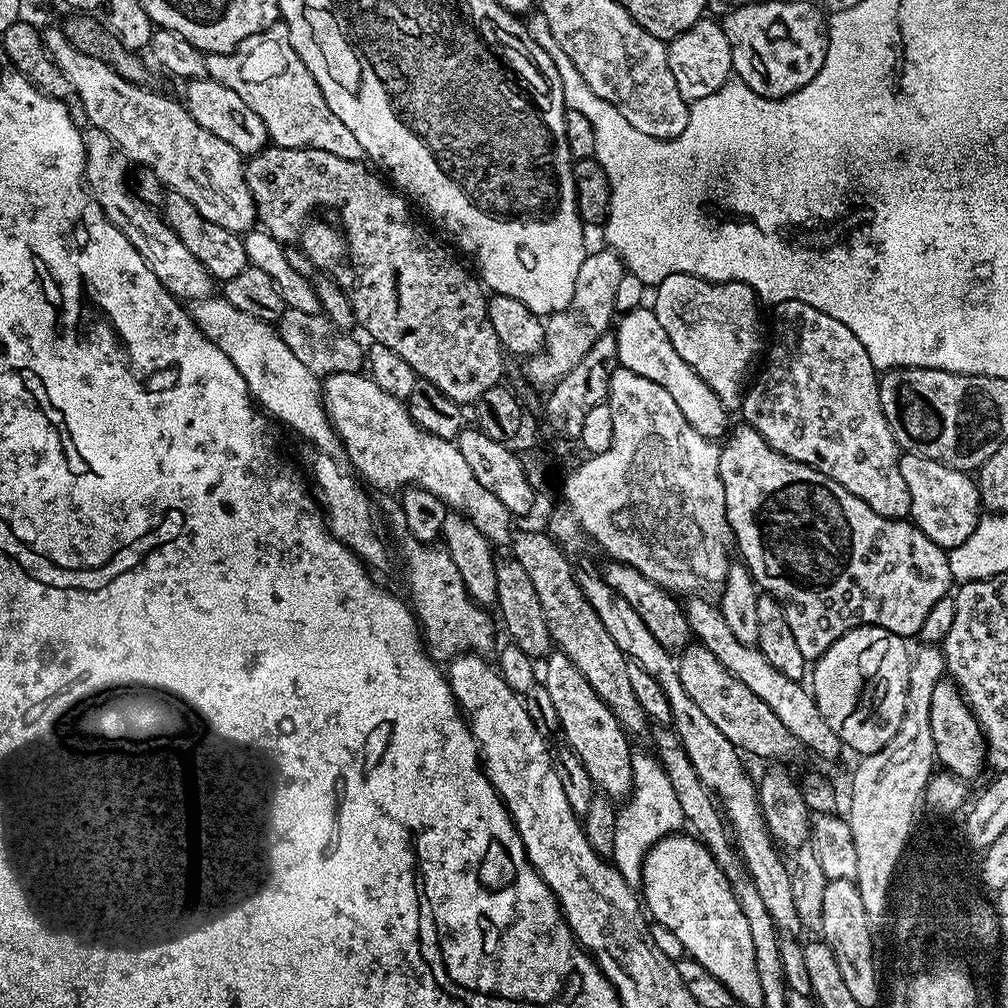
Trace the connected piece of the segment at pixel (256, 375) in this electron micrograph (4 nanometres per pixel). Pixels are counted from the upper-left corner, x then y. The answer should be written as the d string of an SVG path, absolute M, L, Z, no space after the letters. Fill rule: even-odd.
M223 298L195 301L190 311L193 322L200 327L202 334L206 334L206 338L217 344L226 358L238 366L238 374L246 378L246 386L253 401L269 417L277 416L298 435L313 440L323 455L341 455L340 440L324 412L321 377L302 366L302 361L291 352L286 342L282 342L279 331L269 321L254 318L230 306L230 302Z

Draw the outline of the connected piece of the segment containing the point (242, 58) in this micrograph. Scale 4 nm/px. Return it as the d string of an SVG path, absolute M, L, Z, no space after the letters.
M277 22L271 28L267 28L265 32L260 33L249 52L246 50L247 47L241 46L235 52L211 53L207 57L208 76L222 82L222 86L230 86L230 90L234 90L234 94L238 94L238 98L242 98L242 102L246 102L250 106L250 110L254 110L254 114L258 114L262 118L262 122L266 122L268 139L275 147L317 148L326 150L330 154L338 154L338 158L363 161L365 154L358 138L354 138L354 130L346 127L342 123L342 118L338 118L338 114L334 114L334 110L330 110L318 82L314 82L310 70L292 49L292 43L288 41L287 34L287 26L282 22Z

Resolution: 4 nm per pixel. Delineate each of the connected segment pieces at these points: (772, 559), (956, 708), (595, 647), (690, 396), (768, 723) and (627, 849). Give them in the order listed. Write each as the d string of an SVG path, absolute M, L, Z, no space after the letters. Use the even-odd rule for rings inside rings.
M743 422L737 424L737 428L735 425L731 429L730 435L723 441L718 462L722 490L726 490L728 527L734 537L735 547L740 547L741 557L739 556L739 559L744 567L751 572L757 585L767 595L773 596L782 606L782 610L786 614L786 622L790 622L790 630L794 634L794 643L798 645L798 650L802 650L804 661L819 660L822 654L826 654L826 650L830 650L830 646L834 646L834 642L838 642L838 638L842 638L855 628L871 626L885 628L905 638L919 637L922 626L926 622L926 614L930 614L930 610L934 610L934 602L949 595L950 589L953 587L954 581L950 574L948 552L938 547L930 538L926 538L923 530L907 519L891 520L870 510L870 506L866 506L866 502L862 502L862 498L850 494L850 490L846 490L846 486L834 482L834 478L830 478L802 462L794 462L790 458L778 454L778 450L771 448L766 442L766 438L762 438L762 434L758 434L758 430L754 430L749 424Z
M941 678L938 686L934 686L934 694L930 698L930 734L934 734L937 761L952 775L971 782L986 768L984 732L976 720L976 715L968 707L967 700L960 695L959 688L951 679Z
M515 529L510 549L513 550L513 558L522 564L534 585L546 618L550 639L559 651L564 652L578 666L578 670L582 671L586 680L594 687L595 693L606 702L625 731L632 736L640 734L648 727L648 719L635 700L626 671L627 657L615 645L597 612L582 594L574 566L560 550L561 545L547 531L544 532Z
M641 306L632 312L623 313L615 325L614 335L619 367L634 370L634 374L642 374L642 378L650 378L650 382L658 382L658 386L662 386L662 390L667 390L670 398L678 402L678 410L682 410L686 422L690 422L690 426L694 426L698 434L702 434L707 440L719 441L729 431L729 409L722 406L718 394L714 394L710 386L700 381L696 371L682 362L682 354L678 354L670 338L666 338L666 330L662 330L651 307Z
M689 643L679 653L676 669L678 678L682 678L682 690L694 698L702 714L706 714L706 718L710 718L710 722L714 722L714 726L726 734L728 741L737 750L772 760L768 762L792 760L802 752L798 738L794 738L794 734L782 726L778 714L774 714L774 710L770 710L770 706L766 706L766 702L762 702L754 690L749 690L743 682L738 682L738 678L734 678L734 674L730 674L730 670L726 670L726 666L722 666L722 662L718 662L718 658L714 658L714 654L710 654L710 650L706 650L703 644Z
M639 750L632 753L632 791L626 803L628 805L616 816L610 860L622 878L636 886L640 884L640 871L644 869L644 855L662 837L679 833L686 821L682 806L678 806L678 794L674 794L674 786L670 786L670 778L666 778L664 768L653 755L643 756Z

